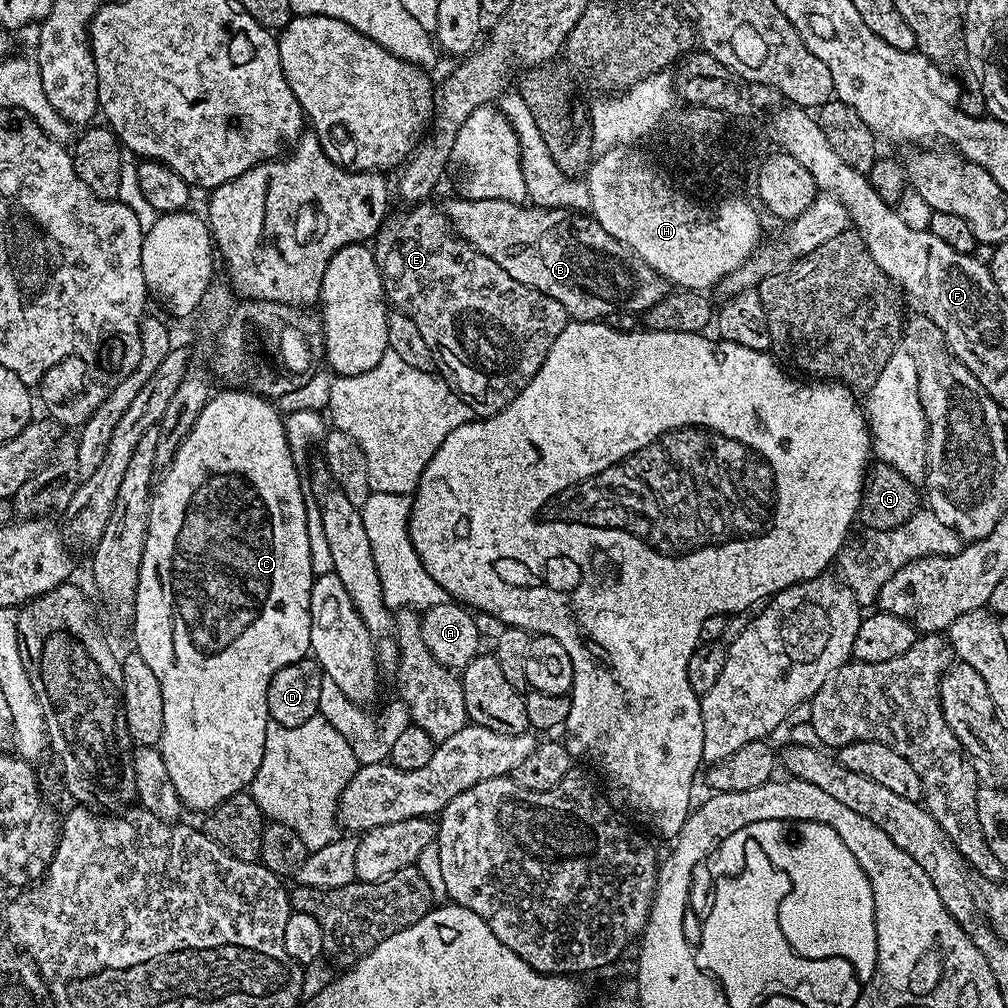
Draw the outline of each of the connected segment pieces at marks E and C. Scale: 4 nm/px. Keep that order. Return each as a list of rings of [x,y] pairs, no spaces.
[[[421,202],[409,207],[407,211],[405,216],[394,217],[395,215],[393,215],[391,218],[385,219],[384,225],[374,237],[376,265],[380,267],[380,276],[384,280],[385,297],[395,311],[406,314],[406,318],[410,318],[410,322],[414,322],[414,326],[418,326],[422,338],[426,338],[426,342],[430,346],[433,357],[439,363],[440,360],[444,363],[445,370],[443,369],[443,371],[446,373],[447,379],[456,389],[456,393],[470,406],[473,414],[480,418],[498,414],[503,408],[510,406],[510,402],[514,402],[514,398],[518,398],[518,394],[522,394],[522,390],[526,390],[530,378],[534,378],[534,374],[538,374],[542,362],[546,362],[546,354],[550,354],[550,346],[554,346],[554,338],[558,338],[558,334],[562,334],[562,330],[570,323],[568,311],[562,306],[562,302],[558,302],[522,282],[514,282],[514,278],[510,278],[510,274],[506,274],[506,270],[502,270],[502,266],[498,266],[498,262],[494,262],[494,258],[488,258],[478,249],[471,248],[465,240],[453,232],[447,217],[442,214],[439,207],[435,208],[432,202]]]
[[[247,390],[218,391],[207,400],[205,408],[198,414],[193,428],[178,446],[173,461],[163,469],[152,494],[152,505],[148,511],[148,533],[144,539],[142,566],[136,591],[136,619],[130,632],[136,635],[135,651],[146,658],[146,666],[154,670],[162,686],[164,703],[164,733],[158,749],[166,764],[166,774],[177,790],[183,807],[207,814],[217,808],[226,798],[245,791],[262,766],[262,754],[266,746],[268,719],[268,683],[282,666],[305,659],[311,653],[310,642],[310,590],[314,573],[310,566],[310,534],[306,522],[306,503],[299,485],[302,472],[296,468],[287,444],[284,416],[277,411],[271,399],[258,396]]]

